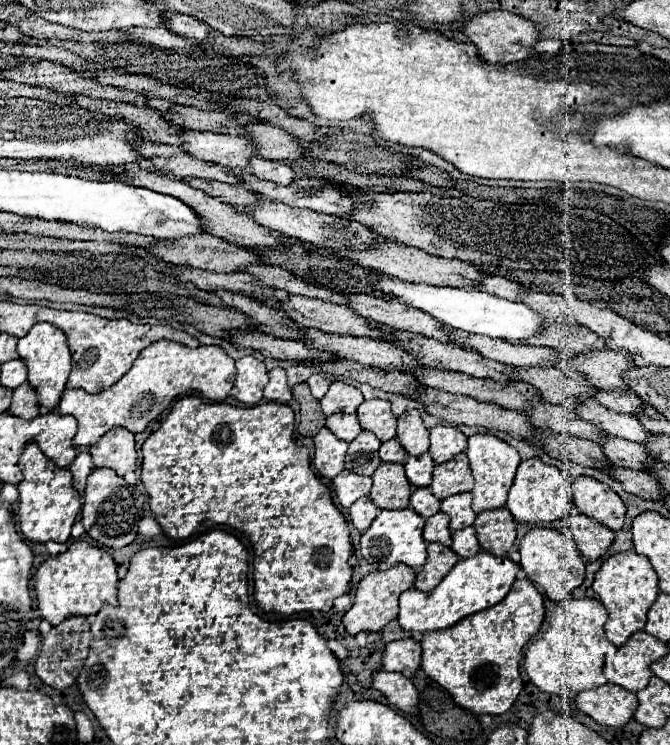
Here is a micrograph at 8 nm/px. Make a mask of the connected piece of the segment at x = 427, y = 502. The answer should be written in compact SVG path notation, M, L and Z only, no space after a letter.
M415 488L411 494L411 508L421 514L423 518L429 518L431 514L435 514L439 510L439 500L429 492L431 488Z

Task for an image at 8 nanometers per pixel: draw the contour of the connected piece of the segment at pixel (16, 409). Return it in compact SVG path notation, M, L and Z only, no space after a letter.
M23 382L19 388L13 390L13 402L11 402L9 412L19 418L27 418L27 420L31 420L39 414L37 392L35 392L35 388L31 388L29 382Z

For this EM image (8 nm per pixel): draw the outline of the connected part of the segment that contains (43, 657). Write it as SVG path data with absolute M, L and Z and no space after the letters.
M69 616L65 618L59 626L53 626L47 634L43 634L41 638L41 650L39 656L35 660L35 674L49 686L57 688L57 690L65 690L69 688L87 658L87 650L89 650L89 642L91 642L91 630L89 630L89 620L85 616Z

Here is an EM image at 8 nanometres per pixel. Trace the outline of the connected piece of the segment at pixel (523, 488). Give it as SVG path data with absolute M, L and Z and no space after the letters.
M539 458L521 460L505 506L509 508L513 518L519 522L541 524L541 522L553 522L557 518L565 518L573 508L571 478L565 476L557 466L549 466L541 462Z

